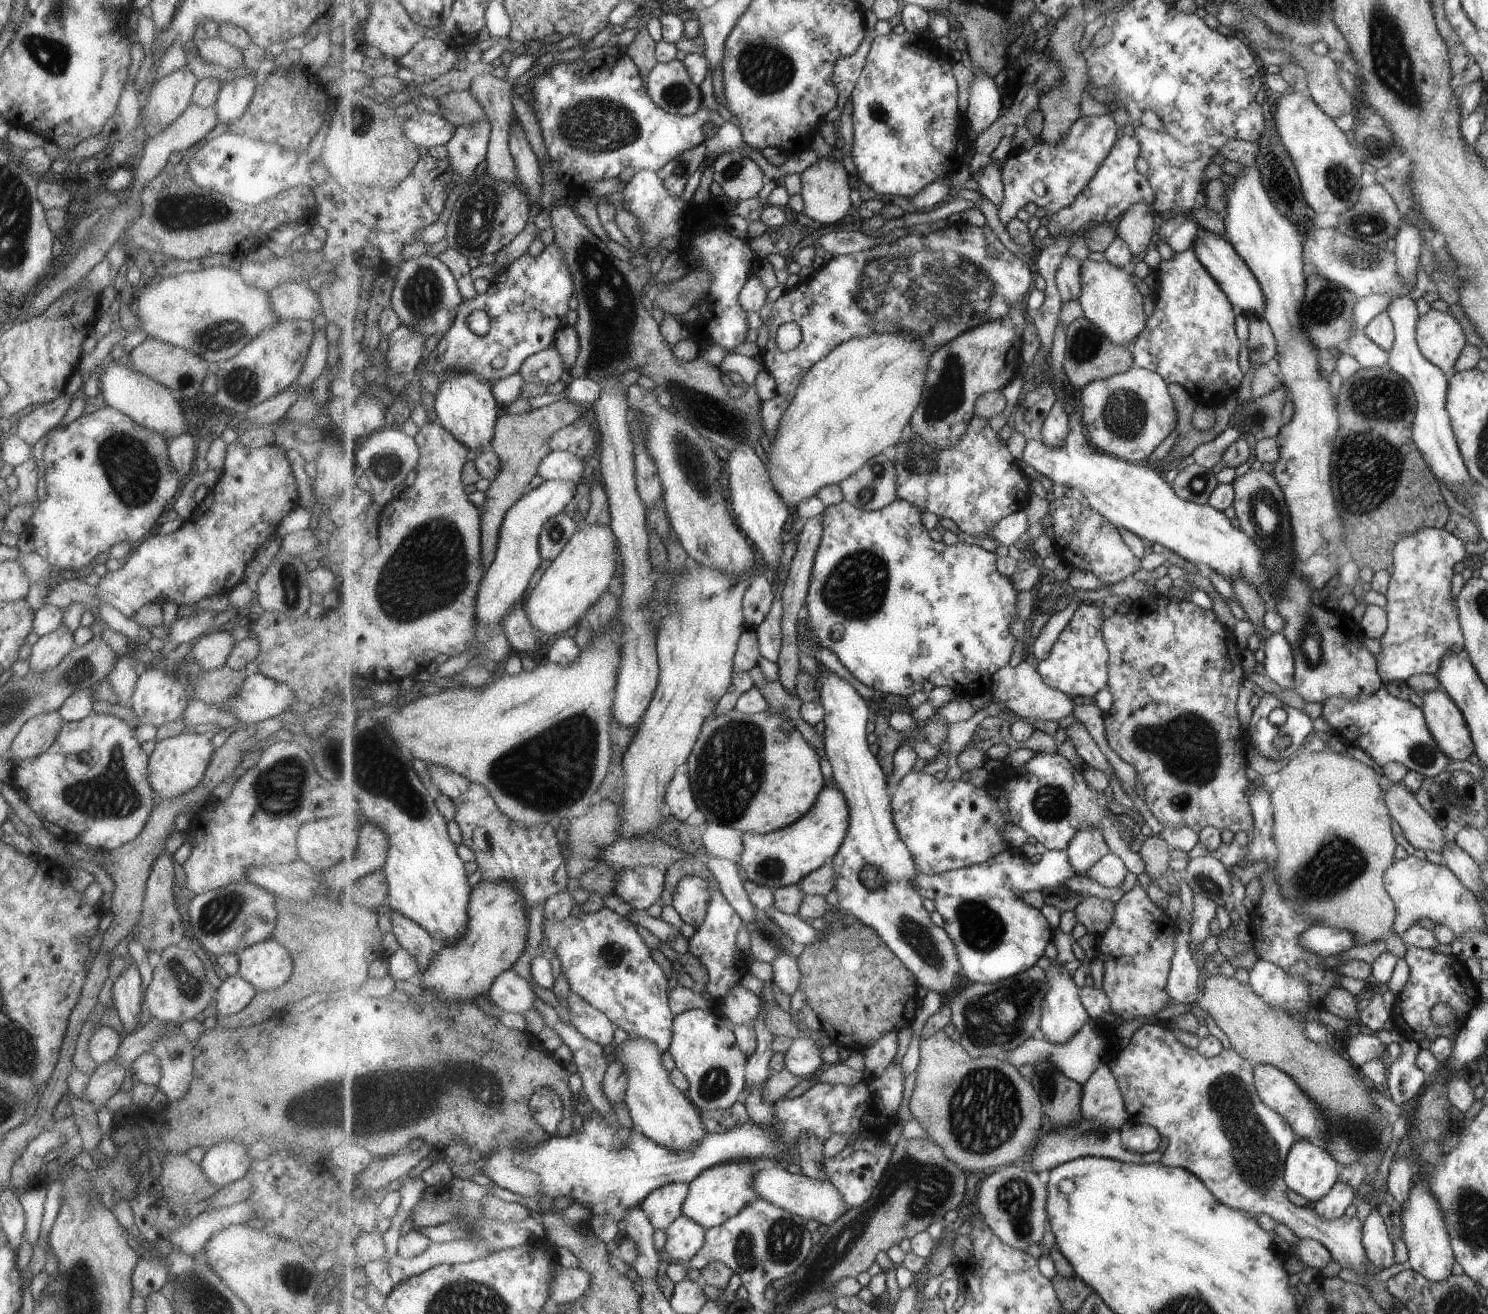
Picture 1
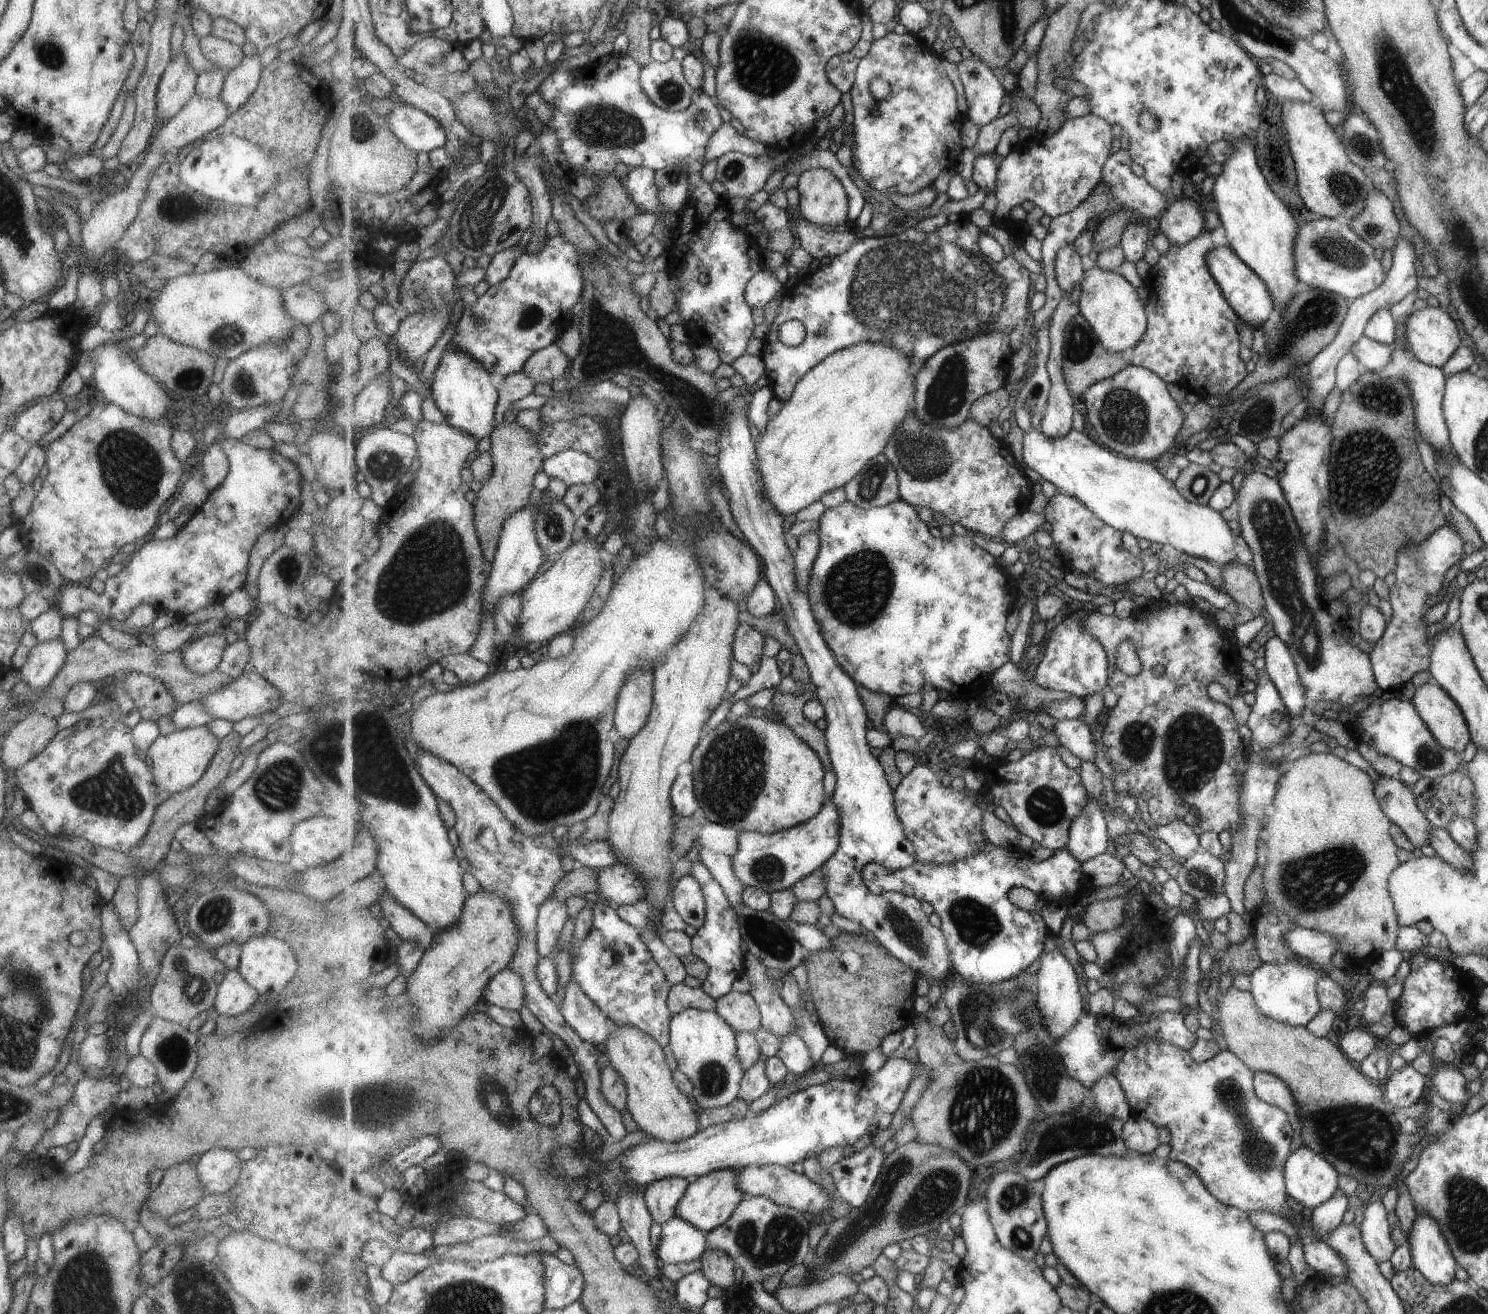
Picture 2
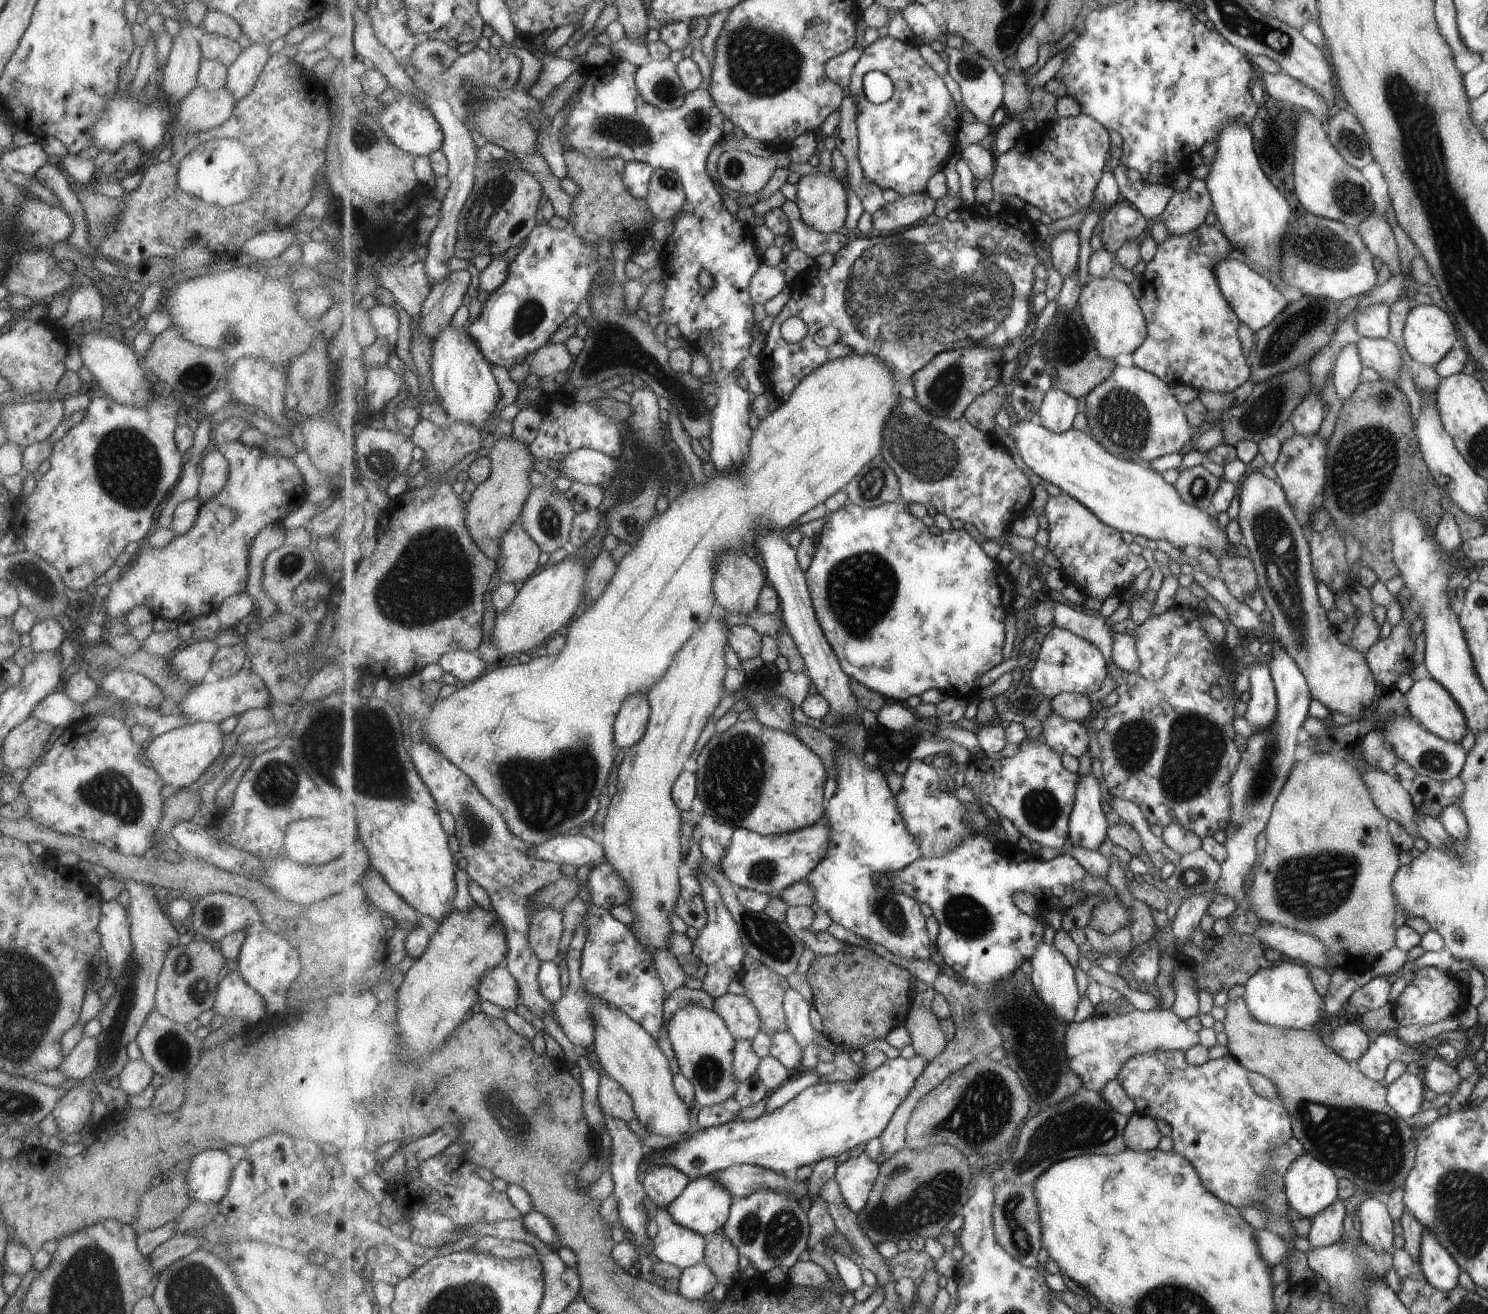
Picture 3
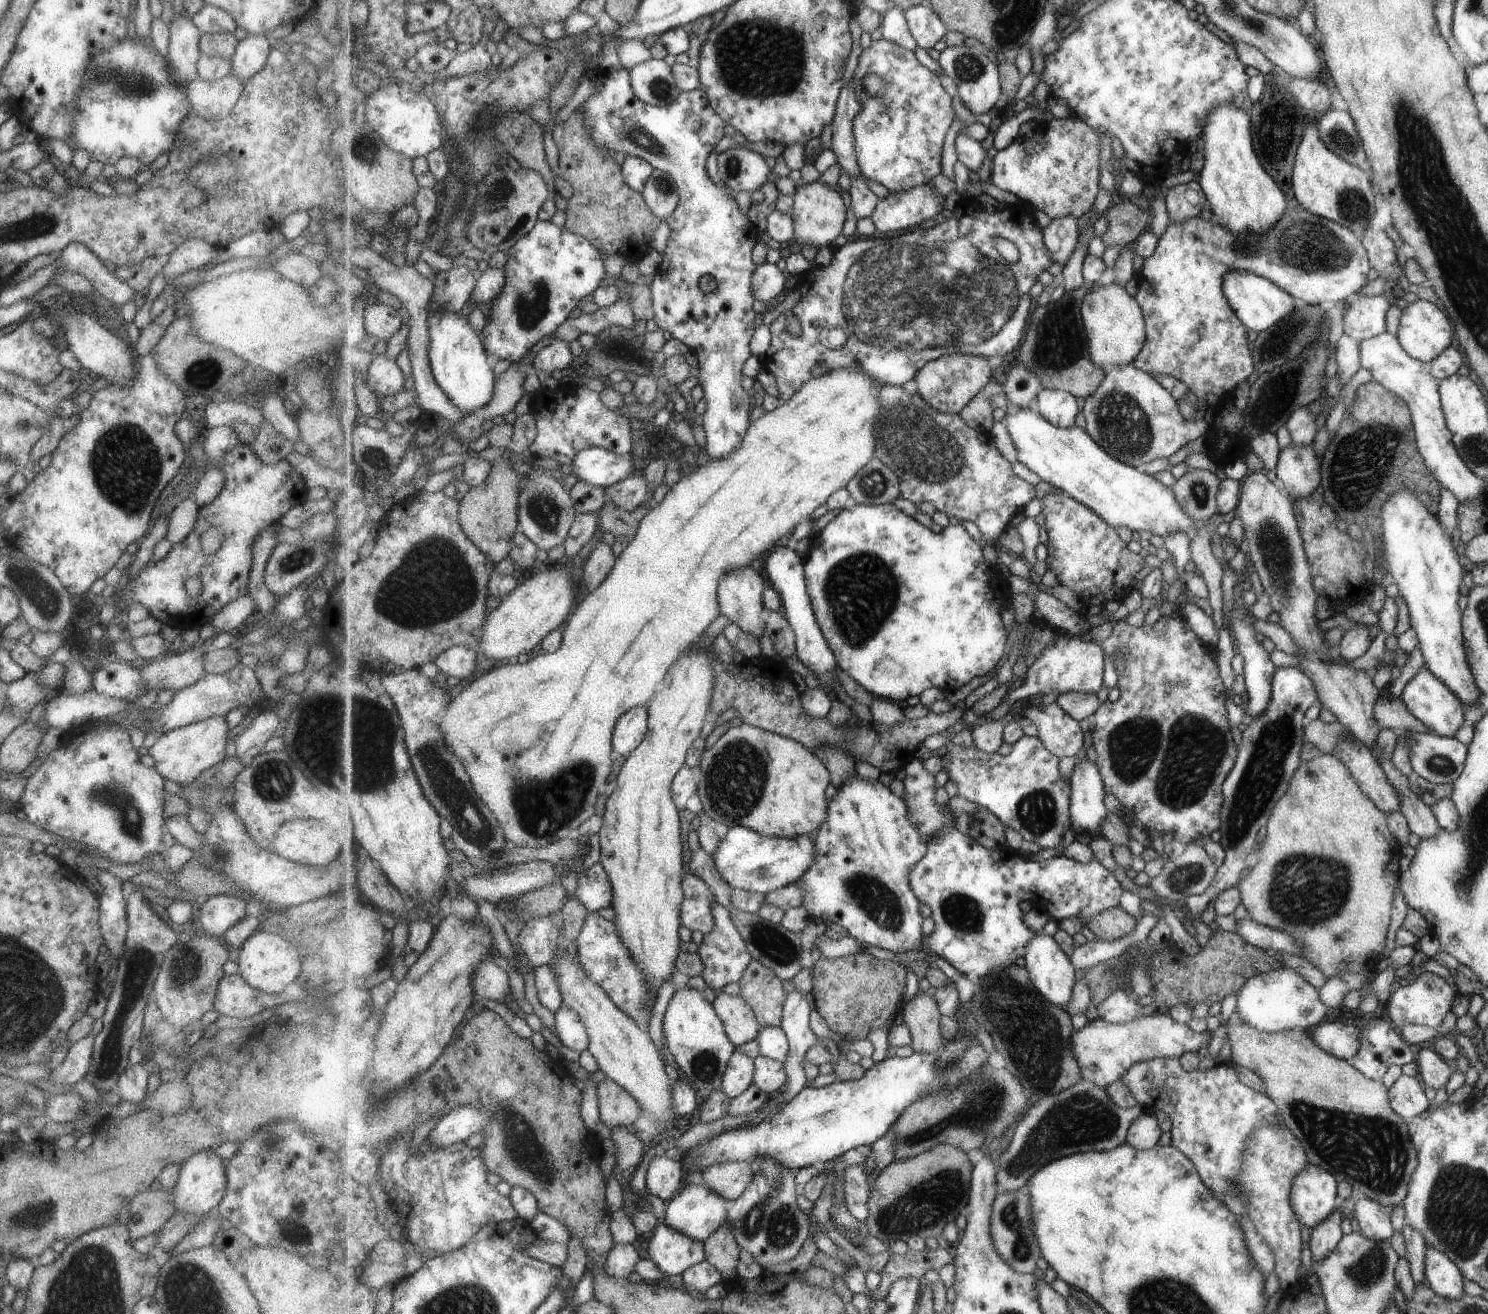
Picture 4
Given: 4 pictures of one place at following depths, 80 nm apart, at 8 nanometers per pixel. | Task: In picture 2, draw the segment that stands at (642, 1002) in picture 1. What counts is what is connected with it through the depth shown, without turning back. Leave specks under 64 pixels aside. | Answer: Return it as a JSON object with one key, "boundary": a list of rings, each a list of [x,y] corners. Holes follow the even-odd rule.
{"boundary":[[[597,903],[594,908],[593,922],[587,936],[576,945],[571,941],[568,948],[571,963],[574,965],[574,975],[584,991],[599,1005],[599,1008],[609,1018],[633,1024],[642,1031],[649,1033],[658,1040],[663,1048],[670,1044],[670,1026],[673,1014],[668,1000],[672,984],[667,980],[666,972],[655,960],[651,949],[641,938],[641,929],[628,923],[621,915],[607,903]]]}

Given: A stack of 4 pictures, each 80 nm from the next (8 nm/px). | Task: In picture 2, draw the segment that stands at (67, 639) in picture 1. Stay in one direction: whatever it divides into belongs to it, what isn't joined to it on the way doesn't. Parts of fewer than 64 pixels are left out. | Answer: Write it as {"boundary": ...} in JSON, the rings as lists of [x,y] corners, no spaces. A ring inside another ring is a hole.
{"boundary":[[[59,637],[36,643],[28,649],[25,664],[20,668],[22,680],[29,690],[36,692],[44,687],[64,663],[67,654],[65,645]]]}

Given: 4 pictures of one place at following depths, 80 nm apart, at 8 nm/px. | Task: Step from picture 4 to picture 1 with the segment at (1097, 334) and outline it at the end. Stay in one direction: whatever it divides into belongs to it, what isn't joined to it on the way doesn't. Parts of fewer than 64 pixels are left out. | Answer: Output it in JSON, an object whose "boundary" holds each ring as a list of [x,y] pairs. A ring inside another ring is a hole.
{"boundary":[[[1082,261],[1082,295],[1079,298],[1083,314],[1092,320],[1115,343],[1130,346],[1147,326],[1145,298],[1135,284],[1135,276],[1111,261]]]}

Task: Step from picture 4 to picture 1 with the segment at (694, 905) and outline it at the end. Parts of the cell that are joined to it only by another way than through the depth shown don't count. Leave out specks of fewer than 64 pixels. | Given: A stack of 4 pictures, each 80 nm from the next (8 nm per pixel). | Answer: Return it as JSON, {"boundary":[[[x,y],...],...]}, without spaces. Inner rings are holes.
{"boundary":[[[685,876],[675,886],[672,906],[683,922],[696,929],[702,926],[710,910],[711,891],[703,878]]]}

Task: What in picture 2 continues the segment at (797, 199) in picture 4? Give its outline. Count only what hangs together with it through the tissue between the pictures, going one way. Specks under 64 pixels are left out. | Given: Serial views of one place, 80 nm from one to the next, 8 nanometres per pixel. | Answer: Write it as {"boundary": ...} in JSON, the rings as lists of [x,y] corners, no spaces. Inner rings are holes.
{"boundary":[[[809,169],[799,176],[799,210],[803,218],[822,226],[843,224],[850,216],[846,185],[829,169]]]}

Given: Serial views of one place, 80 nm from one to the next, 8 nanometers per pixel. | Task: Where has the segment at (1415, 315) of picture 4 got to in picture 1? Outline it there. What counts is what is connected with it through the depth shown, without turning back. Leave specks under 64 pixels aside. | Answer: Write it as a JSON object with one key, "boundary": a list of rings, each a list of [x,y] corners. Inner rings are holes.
{"boundary":[[[1430,309],[1420,316],[1415,328],[1416,344],[1422,355],[1444,373],[1451,371],[1465,348],[1465,336],[1451,315]]]}

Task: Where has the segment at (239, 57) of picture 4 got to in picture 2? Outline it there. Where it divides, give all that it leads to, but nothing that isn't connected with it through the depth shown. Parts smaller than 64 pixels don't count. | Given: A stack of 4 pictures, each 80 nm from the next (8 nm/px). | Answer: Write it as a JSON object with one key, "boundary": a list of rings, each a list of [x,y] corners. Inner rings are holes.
{"boundary":[[[257,53],[252,57],[243,56],[239,65],[226,71],[220,99],[229,115],[237,112],[251,96],[257,86],[261,69]]]}

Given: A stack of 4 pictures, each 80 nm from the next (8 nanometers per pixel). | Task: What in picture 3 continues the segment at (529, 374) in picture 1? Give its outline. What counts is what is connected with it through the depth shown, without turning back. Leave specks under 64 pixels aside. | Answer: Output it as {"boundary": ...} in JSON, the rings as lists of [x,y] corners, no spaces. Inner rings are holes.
{"boundary":[[[564,343],[547,344],[535,352],[529,361],[529,372],[543,378],[557,372],[568,374],[574,366],[575,359]]]}

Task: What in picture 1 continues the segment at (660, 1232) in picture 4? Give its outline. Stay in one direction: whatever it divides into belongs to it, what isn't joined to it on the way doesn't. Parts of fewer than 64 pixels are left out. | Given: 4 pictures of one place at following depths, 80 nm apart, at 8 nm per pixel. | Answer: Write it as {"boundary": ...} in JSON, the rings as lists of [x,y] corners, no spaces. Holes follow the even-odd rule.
{"boundary":[[[681,1215],[666,1230],[666,1253],[675,1260],[691,1260],[704,1246],[707,1231],[708,1229],[690,1216]]]}

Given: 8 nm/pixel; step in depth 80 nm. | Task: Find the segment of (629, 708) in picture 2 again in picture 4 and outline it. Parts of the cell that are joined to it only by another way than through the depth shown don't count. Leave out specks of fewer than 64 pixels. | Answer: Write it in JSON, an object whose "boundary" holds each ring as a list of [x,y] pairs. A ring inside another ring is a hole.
{"boundary":[[[646,705],[630,708],[621,716],[614,732],[615,756],[627,757],[643,742],[648,731],[648,718]]]}

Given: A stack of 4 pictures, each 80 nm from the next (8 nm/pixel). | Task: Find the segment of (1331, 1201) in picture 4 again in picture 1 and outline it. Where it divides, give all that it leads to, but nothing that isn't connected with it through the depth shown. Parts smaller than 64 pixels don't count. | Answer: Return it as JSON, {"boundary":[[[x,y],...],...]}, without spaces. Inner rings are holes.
{"boundary":[[[1296,1138],[1286,1156],[1286,1187],[1303,1196],[1307,1202],[1317,1202],[1337,1180],[1337,1161],[1312,1140]]]}

